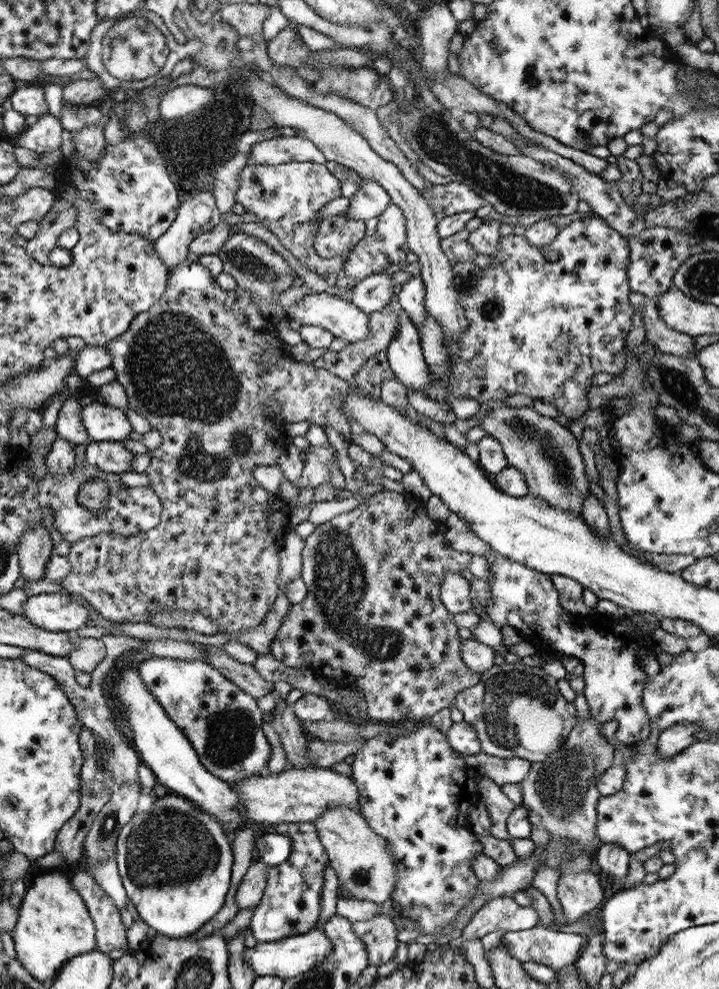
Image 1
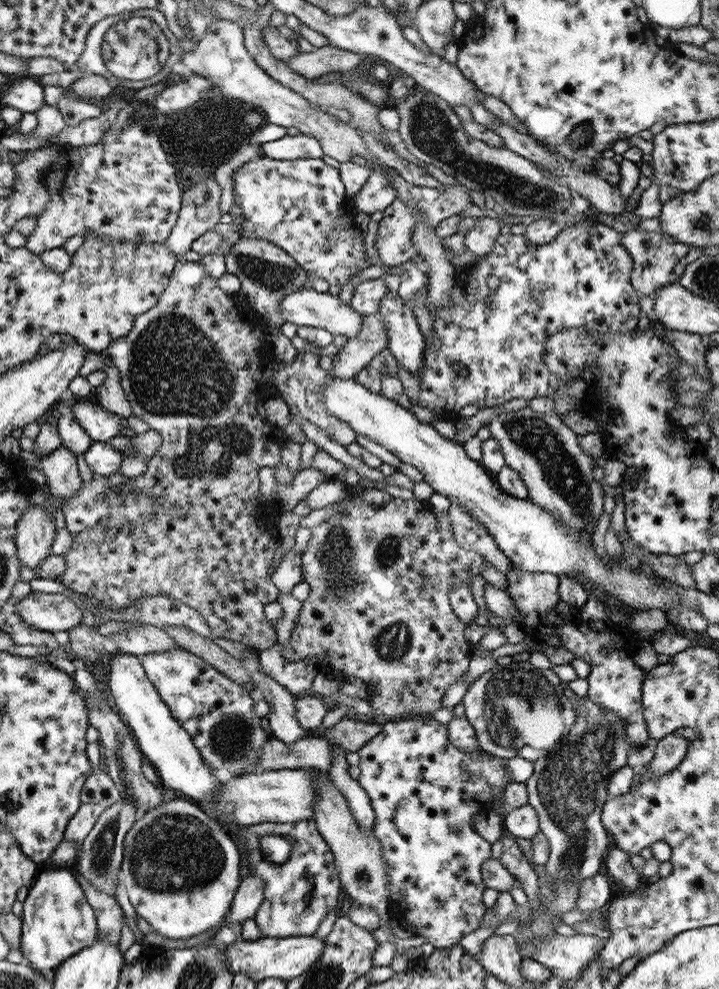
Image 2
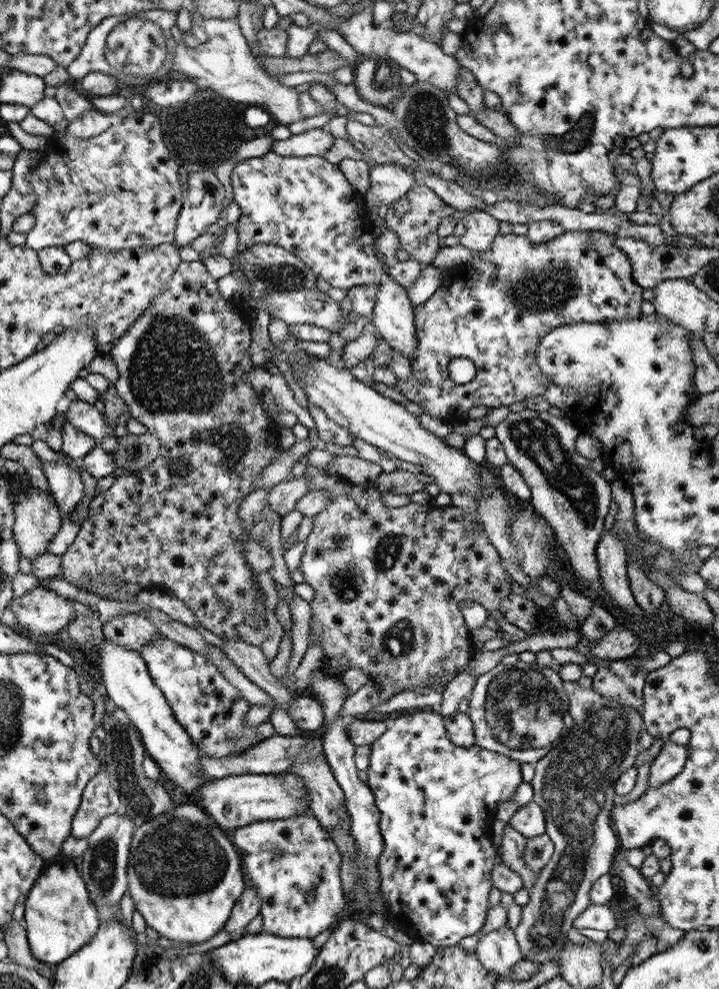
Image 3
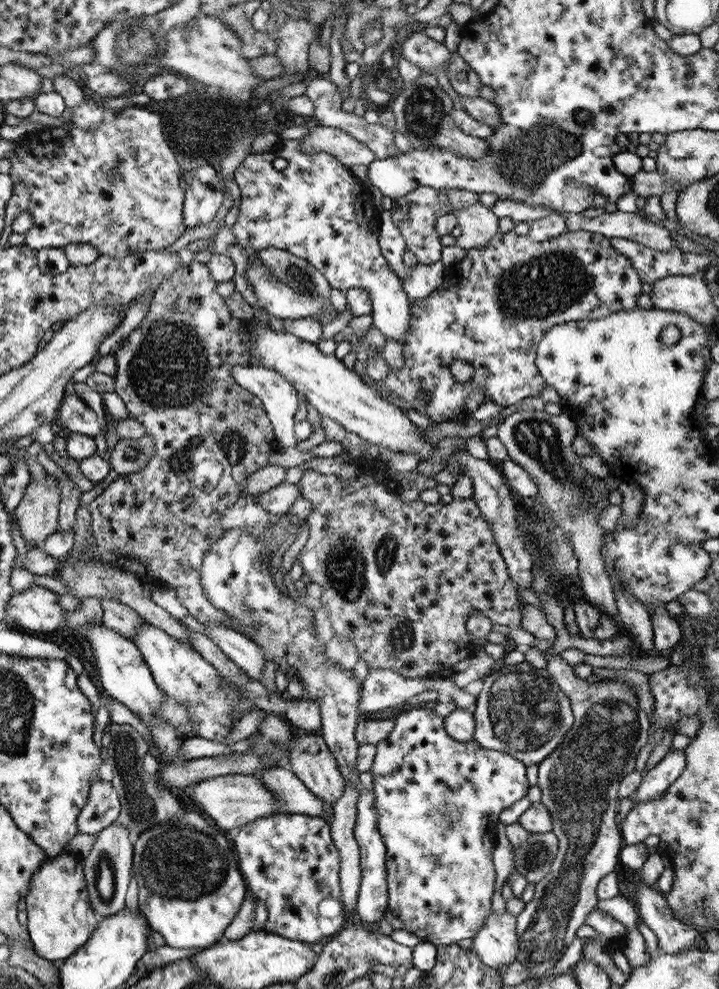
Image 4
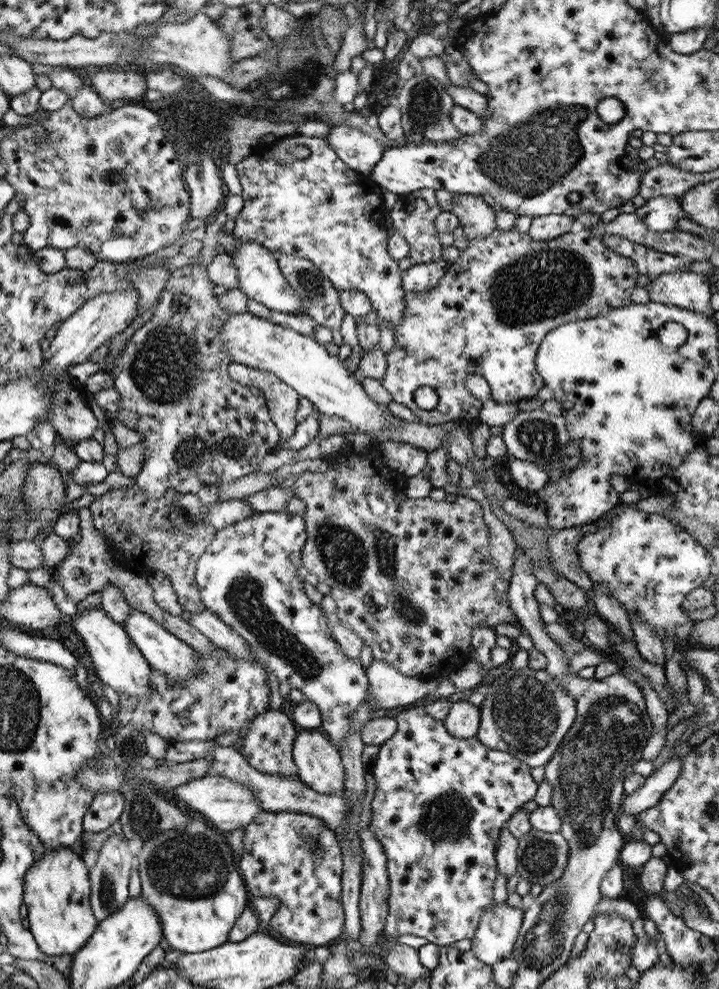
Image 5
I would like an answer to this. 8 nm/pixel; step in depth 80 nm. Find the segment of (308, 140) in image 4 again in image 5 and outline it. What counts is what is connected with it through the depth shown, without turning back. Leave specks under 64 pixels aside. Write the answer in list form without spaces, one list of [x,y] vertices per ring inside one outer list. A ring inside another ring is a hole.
[[[348,122],[329,126],[324,140],[349,168],[368,176],[387,148],[378,137],[363,134]]]

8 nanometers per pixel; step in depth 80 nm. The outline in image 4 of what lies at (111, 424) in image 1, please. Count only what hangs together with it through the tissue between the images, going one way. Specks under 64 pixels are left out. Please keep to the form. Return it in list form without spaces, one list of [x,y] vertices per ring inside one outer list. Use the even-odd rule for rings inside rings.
[[[63,390],[63,397],[55,414],[56,418],[53,421],[55,431],[63,436],[75,433],[93,437],[101,433],[97,416],[76,394],[69,394]]]

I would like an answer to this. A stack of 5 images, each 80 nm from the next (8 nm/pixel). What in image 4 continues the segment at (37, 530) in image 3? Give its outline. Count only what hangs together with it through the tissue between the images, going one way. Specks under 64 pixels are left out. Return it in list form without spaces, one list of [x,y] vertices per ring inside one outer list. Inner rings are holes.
[[[46,472],[40,481],[30,478],[14,508],[13,514],[25,547],[41,548],[49,534],[58,530],[60,492],[56,482],[57,478]]]

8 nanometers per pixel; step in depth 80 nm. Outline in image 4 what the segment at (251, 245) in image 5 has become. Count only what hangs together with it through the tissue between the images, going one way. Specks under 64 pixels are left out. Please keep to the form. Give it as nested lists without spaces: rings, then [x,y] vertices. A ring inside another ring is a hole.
[[[245,250],[247,264],[244,275],[257,304],[277,319],[317,319],[323,306],[319,298],[294,292],[289,286],[271,277],[269,269],[257,258],[257,251]]]

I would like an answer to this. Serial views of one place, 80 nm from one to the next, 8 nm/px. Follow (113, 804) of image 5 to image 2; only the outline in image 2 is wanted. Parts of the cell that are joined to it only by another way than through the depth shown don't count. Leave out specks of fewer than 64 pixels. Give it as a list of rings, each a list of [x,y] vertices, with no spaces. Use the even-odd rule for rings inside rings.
[[[93,772],[85,780],[80,792],[80,804],[75,815],[65,825],[62,839],[81,843],[99,814],[120,799],[111,778],[103,772]]]

